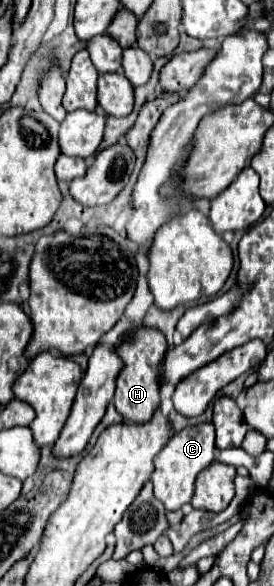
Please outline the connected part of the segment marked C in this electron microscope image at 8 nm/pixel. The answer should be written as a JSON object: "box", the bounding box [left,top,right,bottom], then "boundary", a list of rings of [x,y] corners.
{"box":[151,423,215,511],"boundary":[[[199,423],[193,427],[185,427],[167,441],[167,445],[155,457],[155,471],[151,477],[155,485],[155,497],[165,505],[167,511],[181,509],[185,503],[191,501],[195,479],[205,467],[213,463],[213,451],[215,451],[213,423]]]}

